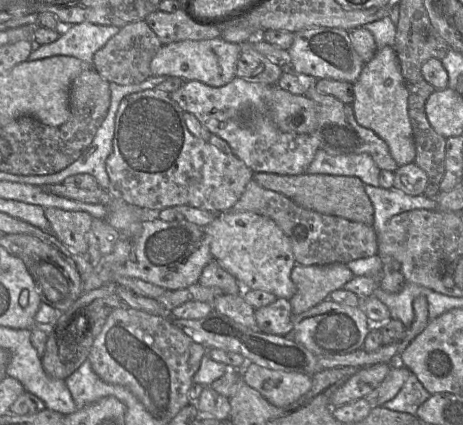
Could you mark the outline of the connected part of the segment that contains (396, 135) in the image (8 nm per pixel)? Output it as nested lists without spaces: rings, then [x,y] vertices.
[[[393,46],[379,49],[371,61],[364,65],[354,83],[352,107],[356,121],[374,131],[388,144],[390,153],[399,166],[414,162],[416,156],[416,145],[408,115],[408,95]]]

